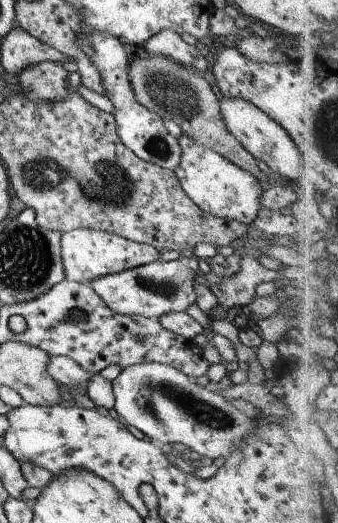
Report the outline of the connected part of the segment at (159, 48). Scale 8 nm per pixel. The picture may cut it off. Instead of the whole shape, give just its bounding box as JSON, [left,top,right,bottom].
[142,30,200,68]

